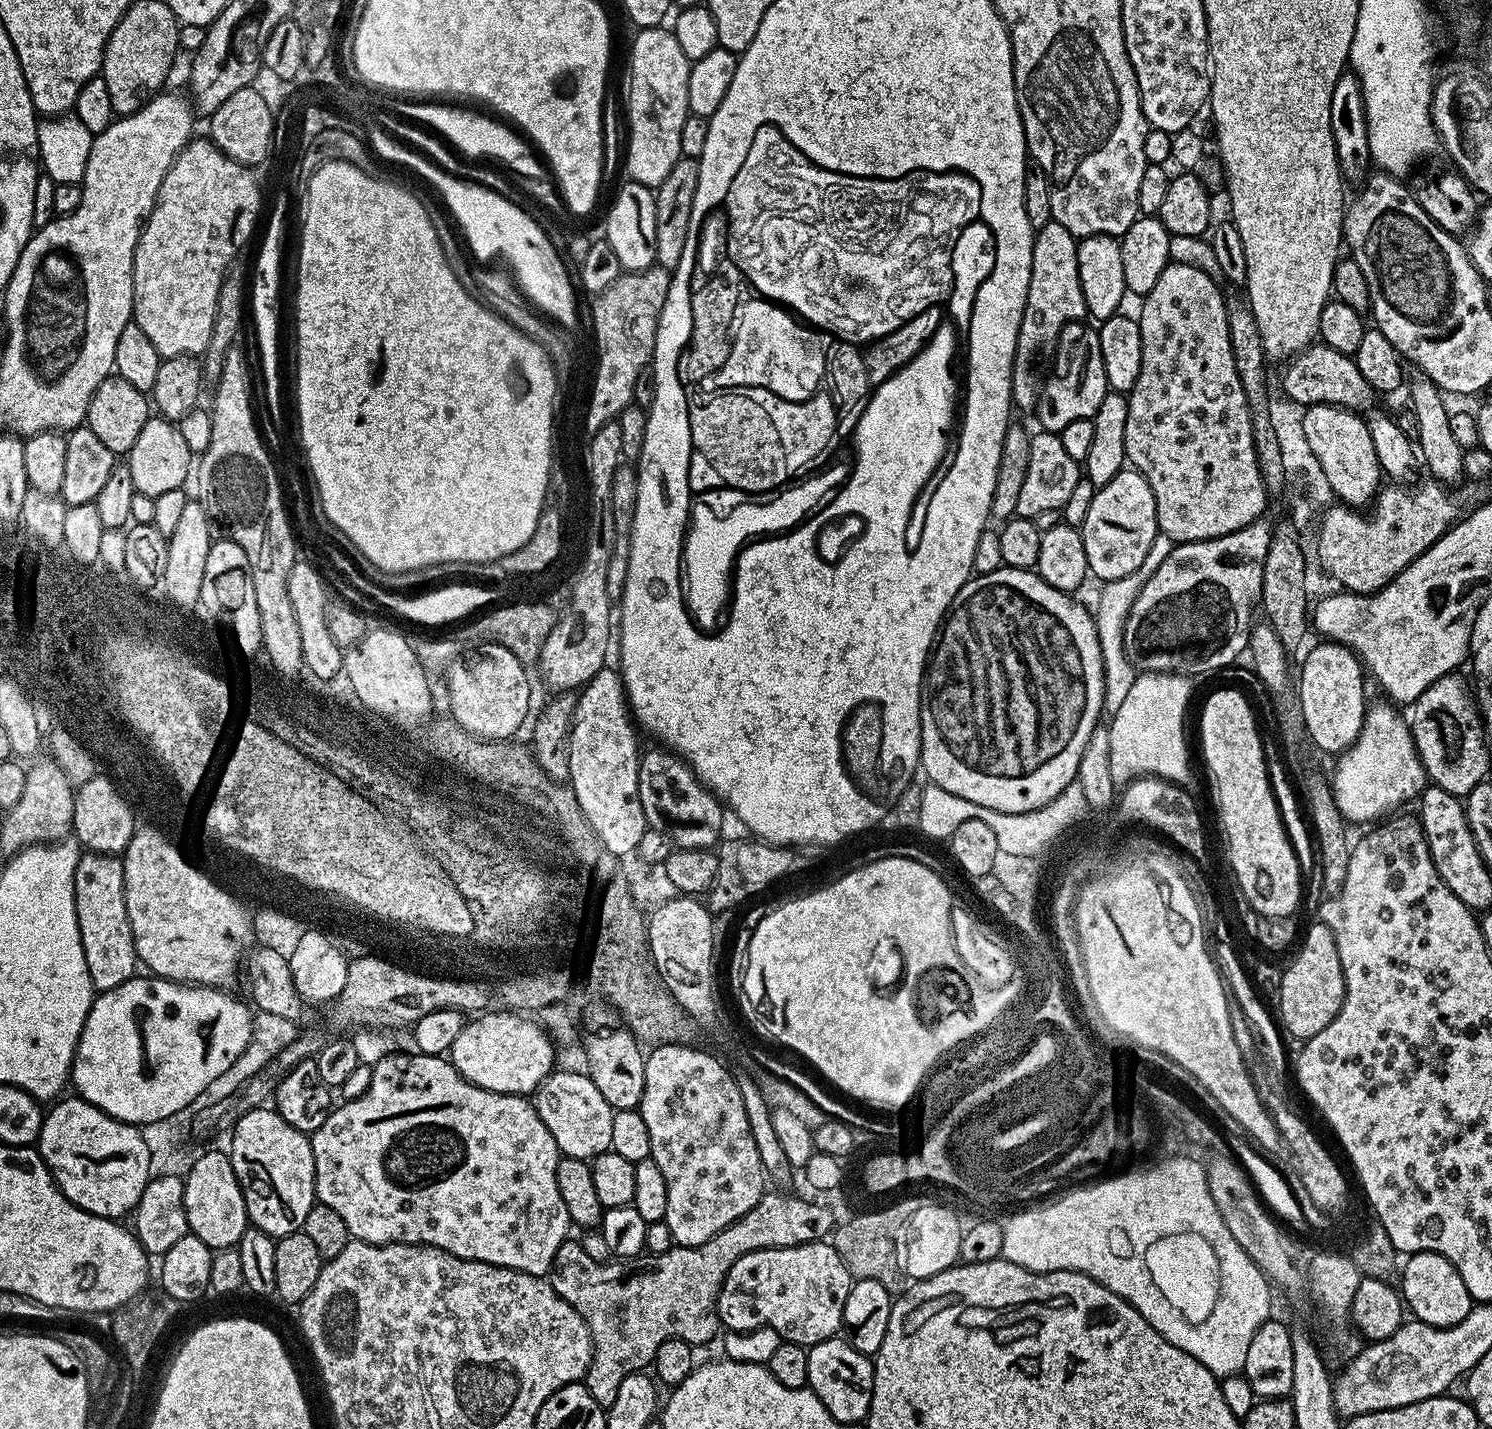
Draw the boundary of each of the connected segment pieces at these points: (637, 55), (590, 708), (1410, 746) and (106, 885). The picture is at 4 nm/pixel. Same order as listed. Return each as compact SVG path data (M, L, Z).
M667 27L642 28L632 40L632 53L628 56L628 157L624 164L628 167L629 181L645 184L647 188L657 189L670 174L672 167L682 157L682 126L690 115L688 111L688 70L690 61L682 54L678 38Z
M601 667L600 671L583 685L579 693L575 719L572 721L572 729L568 735L569 774L582 814L594 826L594 834L602 840L608 854L624 858L635 853L643 840L646 829L644 823L646 805L640 799L638 770L641 753L636 752L637 729L634 727L634 717L630 711L628 697L624 691L624 681L619 671L615 667L608 667Z
M1383 703L1373 708L1371 705L1365 711L1364 725L1358 738L1337 759L1340 761L1336 764L1336 773L1330 776L1334 802L1345 821L1351 823L1353 820L1356 824L1371 825L1383 821L1392 814L1387 812L1402 807L1407 800L1415 801L1429 783L1409 732L1409 721L1404 716L1400 717L1391 703Z
M85 851L74 870L74 906L93 989L102 993L137 975L138 957L126 914L123 859L106 852Z

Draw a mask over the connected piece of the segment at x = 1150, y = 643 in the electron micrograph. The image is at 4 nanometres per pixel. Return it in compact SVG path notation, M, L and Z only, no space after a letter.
M1261 518L1242 530L1234 530L1213 540L1193 544L1176 544L1164 556L1164 561L1152 572L1152 577L1139 585L1132 609L1125 620L1124 648L1128 659L1145 672L1180 673L1196 678L1216 672L1232 664L1249 647L1249 633L1254 625L1252 603L1257 603L1263 590L1263 572L1267 548L1270 546L1273 521Z

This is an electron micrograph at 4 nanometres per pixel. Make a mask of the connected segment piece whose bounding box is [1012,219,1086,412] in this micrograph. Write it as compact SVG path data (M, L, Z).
M1051 219L1035 233L1032 242L1032 273L1028 287L1028 305L1024 307L1022 322L1016 339L1016 353L1012 359L1012 403L1017 409L1028 412L1037 407L1042 399L1042 389L1046 373L1053 363L1058 351L1058 341L1069 327L1071 320L1085 319L1084 295L1078 278L1078 254L1076 253L1077 237L1066 230L1056 220Z

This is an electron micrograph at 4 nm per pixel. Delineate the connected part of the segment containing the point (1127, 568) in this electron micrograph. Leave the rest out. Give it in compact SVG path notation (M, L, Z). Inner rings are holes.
M1135 470L1119 472L1110 482L1093 491L1085 522L1078 531L1086 546L1088 571L1100 582L1135 577L1135 572L1148 560L1156 544L1156 503L1154 494L1142 473Z

